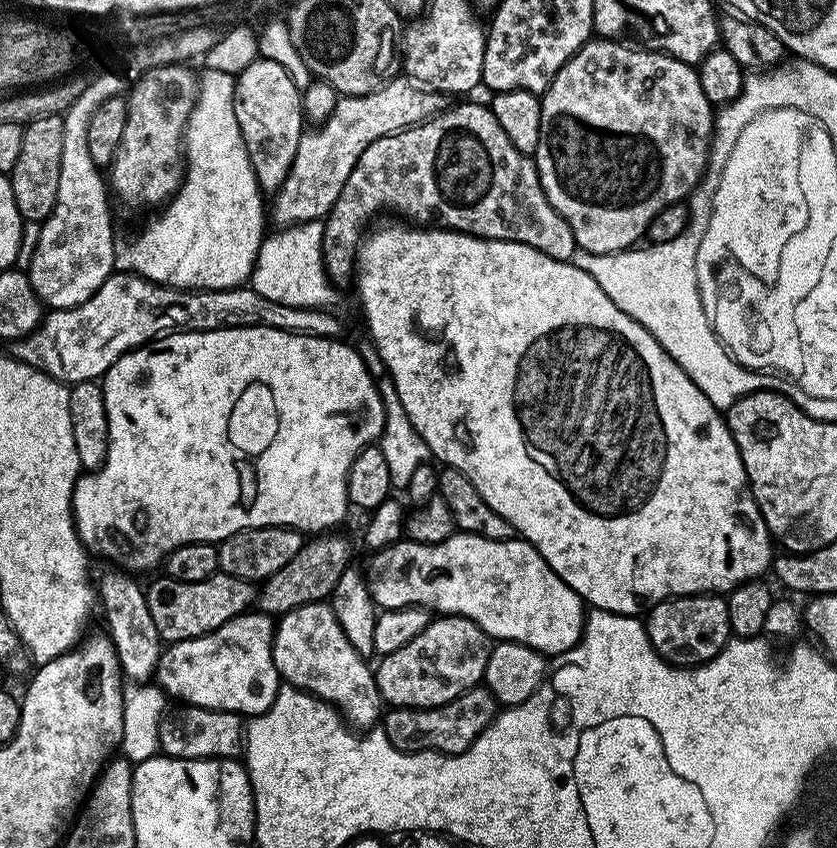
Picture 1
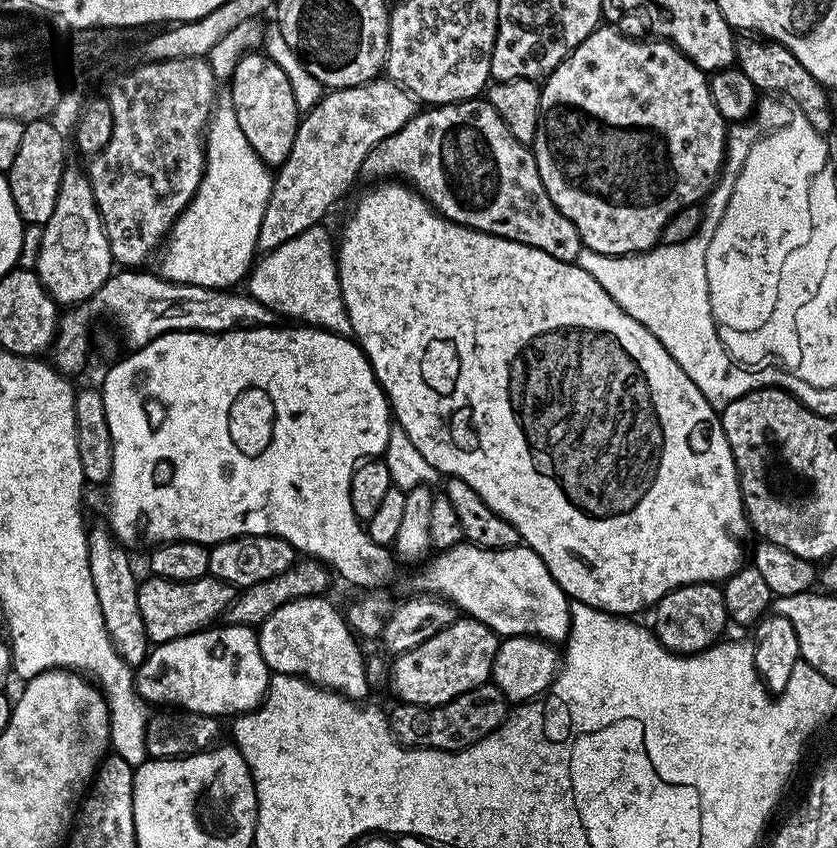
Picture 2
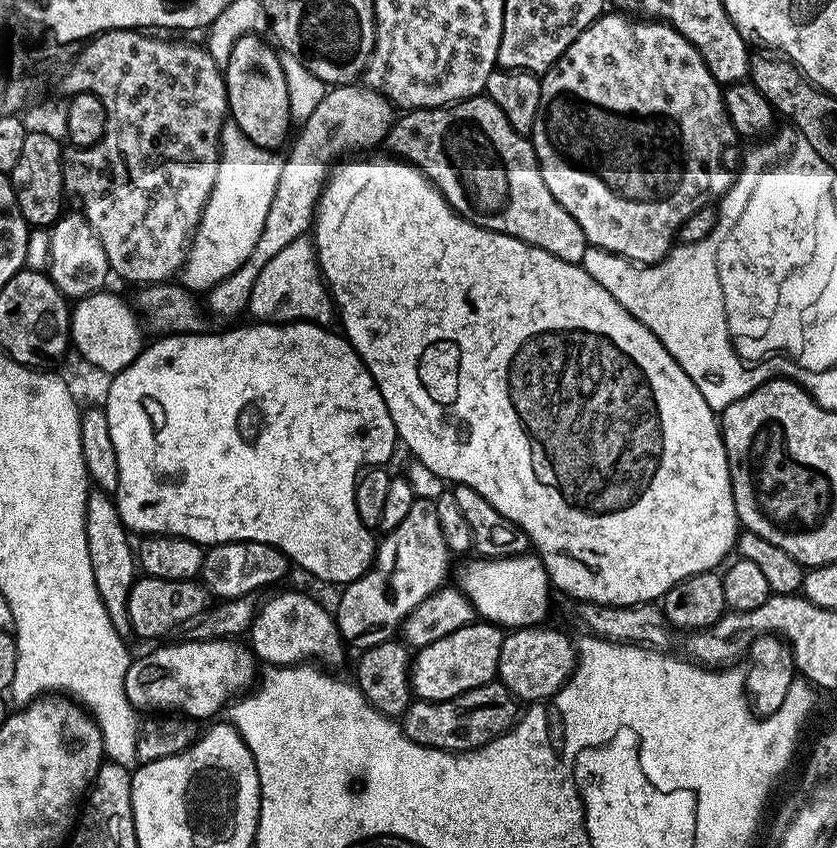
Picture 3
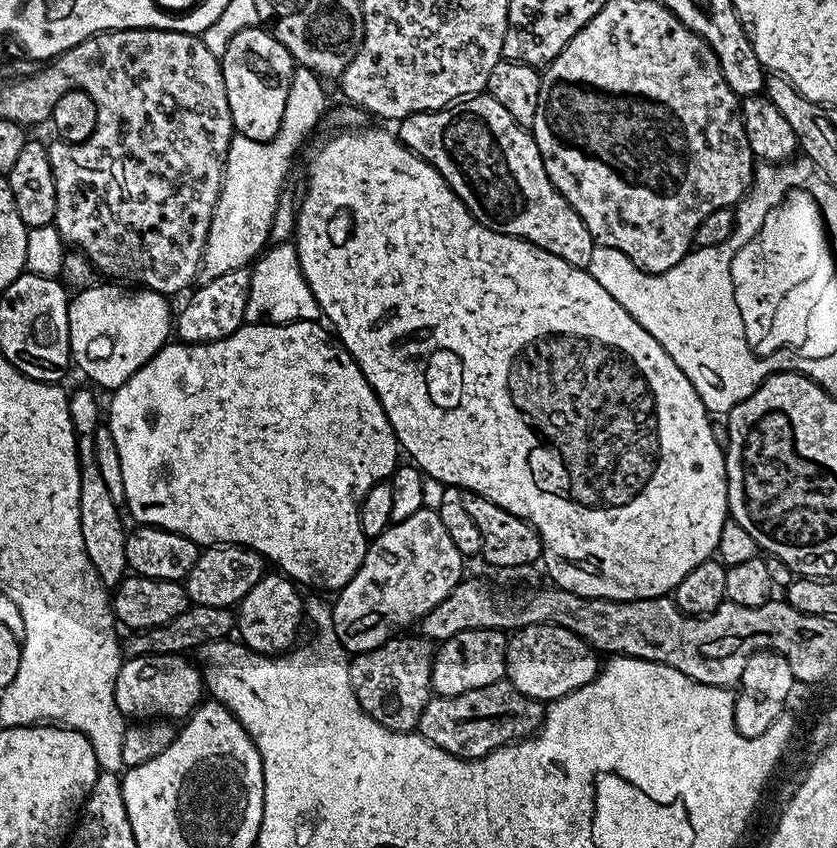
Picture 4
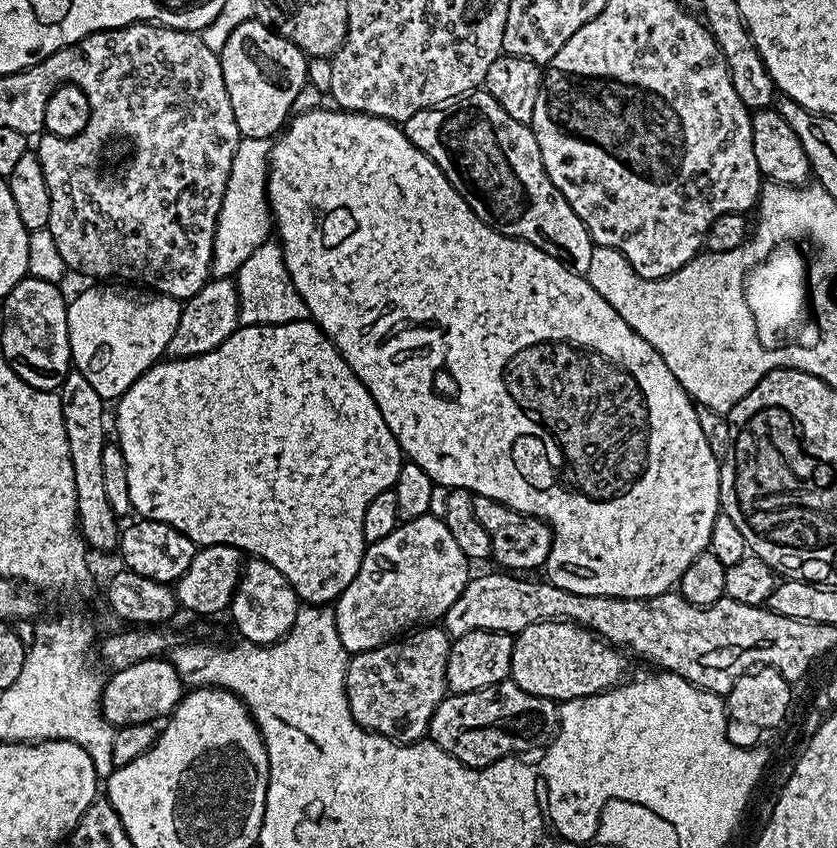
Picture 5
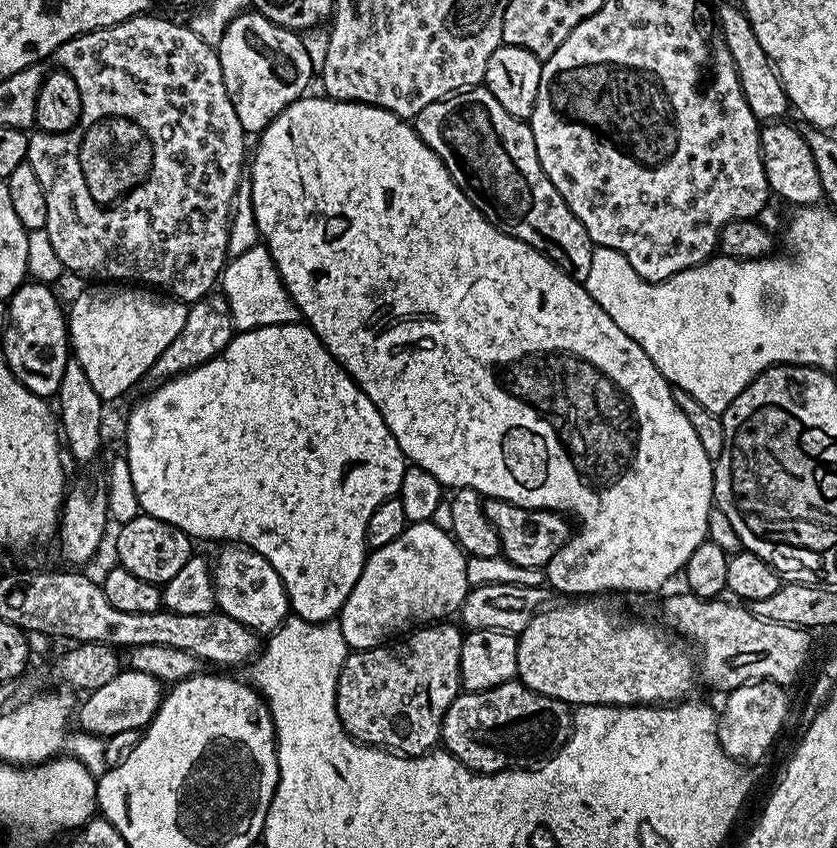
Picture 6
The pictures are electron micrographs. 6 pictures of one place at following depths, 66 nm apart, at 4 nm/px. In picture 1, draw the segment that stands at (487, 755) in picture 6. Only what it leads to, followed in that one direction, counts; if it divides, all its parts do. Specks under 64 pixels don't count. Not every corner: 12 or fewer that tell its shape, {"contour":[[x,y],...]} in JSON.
{"contour":[[477,686],[437,708],[389,707],[400,752],[457,756],[497,711]]}

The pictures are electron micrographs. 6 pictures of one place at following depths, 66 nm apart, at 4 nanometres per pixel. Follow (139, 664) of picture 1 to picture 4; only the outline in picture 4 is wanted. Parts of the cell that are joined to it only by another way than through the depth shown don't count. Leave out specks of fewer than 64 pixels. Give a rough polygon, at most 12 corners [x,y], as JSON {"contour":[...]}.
{"contour":[[68,397],[80,455],[82,542],[102,583],[129,571],[125,517],[94,458],[102,404]]}

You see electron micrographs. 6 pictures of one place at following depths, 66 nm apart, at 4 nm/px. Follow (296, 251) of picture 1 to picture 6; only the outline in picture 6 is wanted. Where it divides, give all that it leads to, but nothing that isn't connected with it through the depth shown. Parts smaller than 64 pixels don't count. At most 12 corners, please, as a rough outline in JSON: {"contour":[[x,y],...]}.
{"contour":[[263,243],[231,257],[218,288],[236,332],[300,312]]}

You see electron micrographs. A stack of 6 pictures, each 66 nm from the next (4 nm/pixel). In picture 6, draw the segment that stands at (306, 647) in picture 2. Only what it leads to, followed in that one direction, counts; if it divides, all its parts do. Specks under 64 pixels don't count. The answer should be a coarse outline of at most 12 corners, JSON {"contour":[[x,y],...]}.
{"contour":[[224,546],[211,561],[216,608],[257,634],[290,615],[266,558]]}

